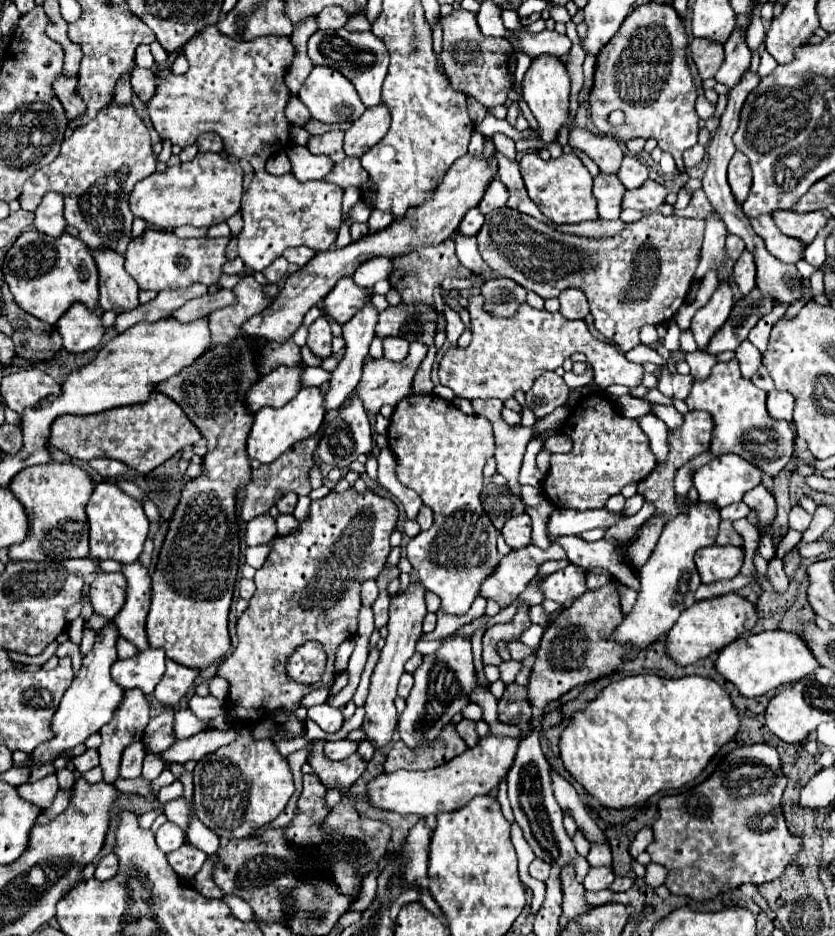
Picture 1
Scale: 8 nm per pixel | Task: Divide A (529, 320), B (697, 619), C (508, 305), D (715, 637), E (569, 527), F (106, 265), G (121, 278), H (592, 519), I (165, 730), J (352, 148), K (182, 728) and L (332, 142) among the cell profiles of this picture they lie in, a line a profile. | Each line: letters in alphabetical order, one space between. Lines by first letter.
A
B D
C
E H
F G
I
J
K
L

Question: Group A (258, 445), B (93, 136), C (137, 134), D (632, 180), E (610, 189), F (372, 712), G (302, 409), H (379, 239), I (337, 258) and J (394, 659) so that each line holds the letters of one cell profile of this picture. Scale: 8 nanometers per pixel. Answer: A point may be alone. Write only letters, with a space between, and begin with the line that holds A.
A G
B C
D
E
F J
H I

